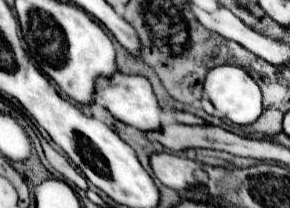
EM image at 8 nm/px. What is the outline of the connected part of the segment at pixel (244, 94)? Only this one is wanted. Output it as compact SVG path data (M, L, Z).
M218 65L204 79L204 93L212 101L216 115L226 117L236 125L252 125L262 113L262 93L256 81L236 65Z

